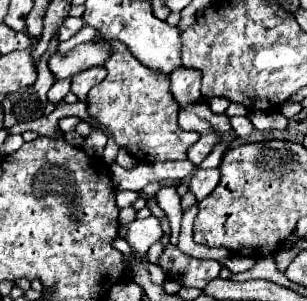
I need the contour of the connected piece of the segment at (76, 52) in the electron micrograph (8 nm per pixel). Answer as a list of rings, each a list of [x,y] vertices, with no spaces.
[[[88,41],[88,43],[82,43],[74,49],[70,49],[64,55],[60,55],[56,51],[50,57],[48,67],[56,79],[66,79],[66,77],[72,77],[72,75],[88,69],[88,67],[104,65],[110,55],[112,55],[110,41]]]

